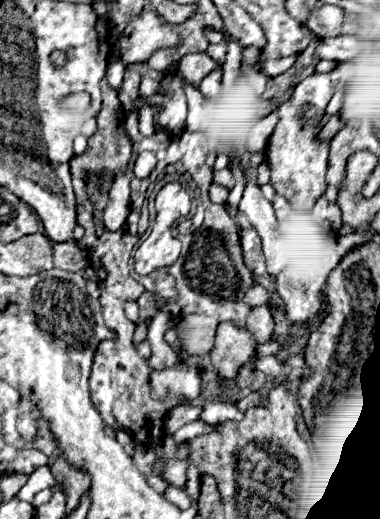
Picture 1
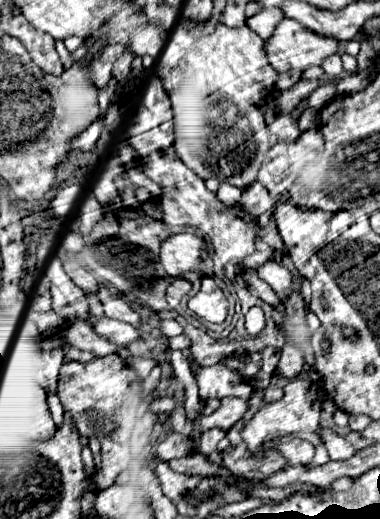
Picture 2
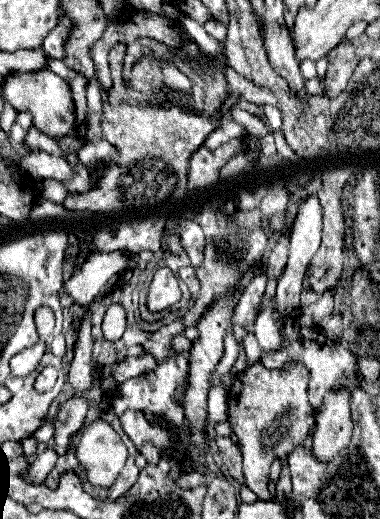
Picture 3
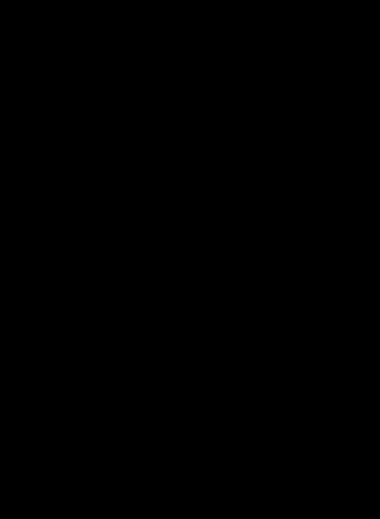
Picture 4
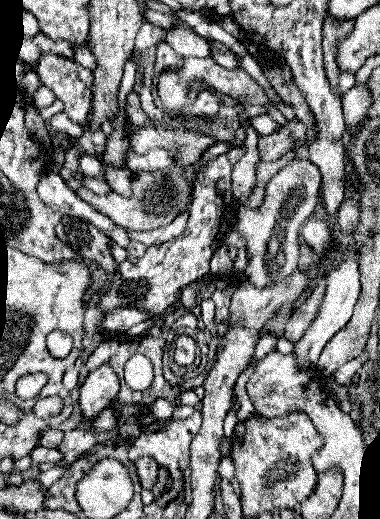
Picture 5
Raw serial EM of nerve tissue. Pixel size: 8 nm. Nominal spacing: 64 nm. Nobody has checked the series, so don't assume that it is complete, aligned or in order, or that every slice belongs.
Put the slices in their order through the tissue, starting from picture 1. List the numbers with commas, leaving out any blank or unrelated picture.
1, 2, 3, 5

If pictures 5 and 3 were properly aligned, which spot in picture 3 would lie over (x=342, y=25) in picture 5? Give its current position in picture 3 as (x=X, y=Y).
(x=303, y=5)

